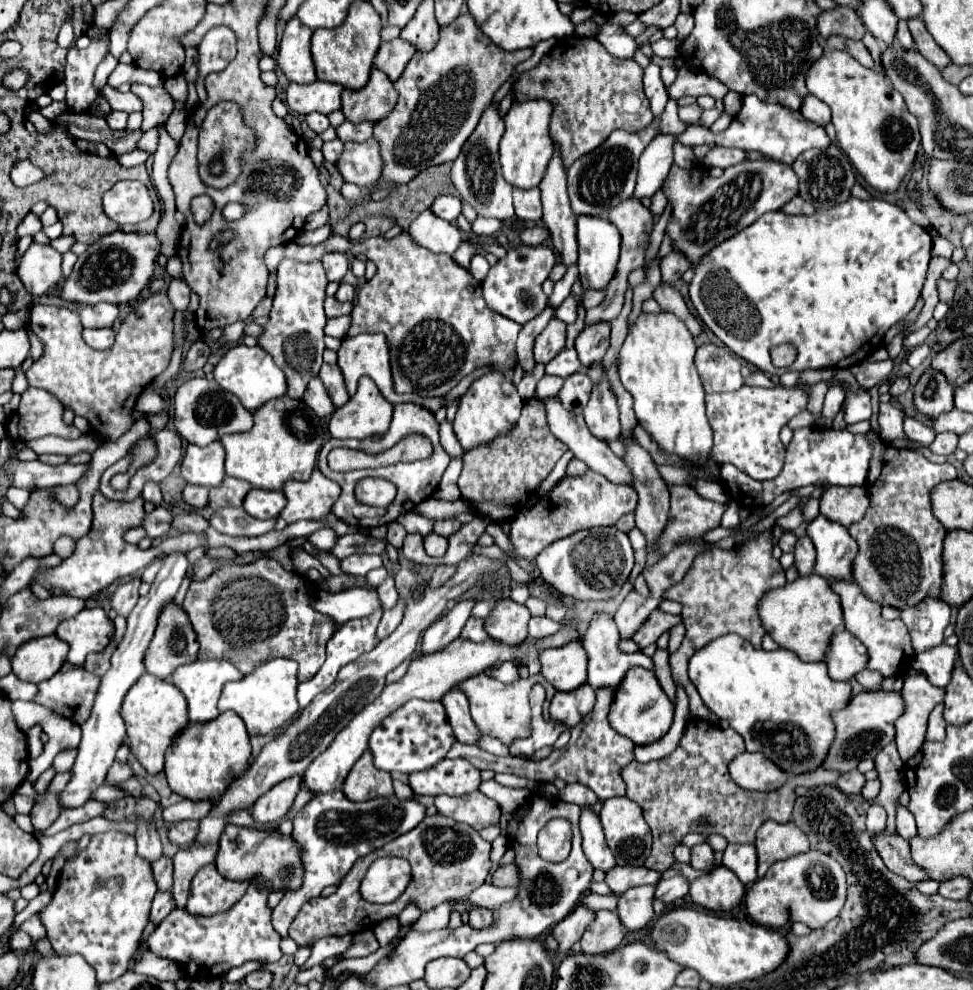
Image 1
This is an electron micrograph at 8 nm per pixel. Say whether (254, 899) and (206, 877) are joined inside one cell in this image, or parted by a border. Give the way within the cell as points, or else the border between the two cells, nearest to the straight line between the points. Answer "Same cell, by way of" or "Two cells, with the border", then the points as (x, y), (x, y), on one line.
Two cells, with the border (186, 907), (186, 909), (191, 914), (201, 916), (212, 916), (218, 914), (219, 912), (226, 912), (227, 910), (230, 910), (247, 893), (250, 883)

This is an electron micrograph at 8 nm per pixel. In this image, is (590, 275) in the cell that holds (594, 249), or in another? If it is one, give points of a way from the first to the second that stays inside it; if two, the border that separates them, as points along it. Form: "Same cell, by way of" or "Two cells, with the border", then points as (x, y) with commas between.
Same cell, by way of (593, 262)

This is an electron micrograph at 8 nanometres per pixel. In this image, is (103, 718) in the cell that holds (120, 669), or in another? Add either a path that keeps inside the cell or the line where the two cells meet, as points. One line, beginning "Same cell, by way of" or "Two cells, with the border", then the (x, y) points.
Same cell, by way of (111, 694)

